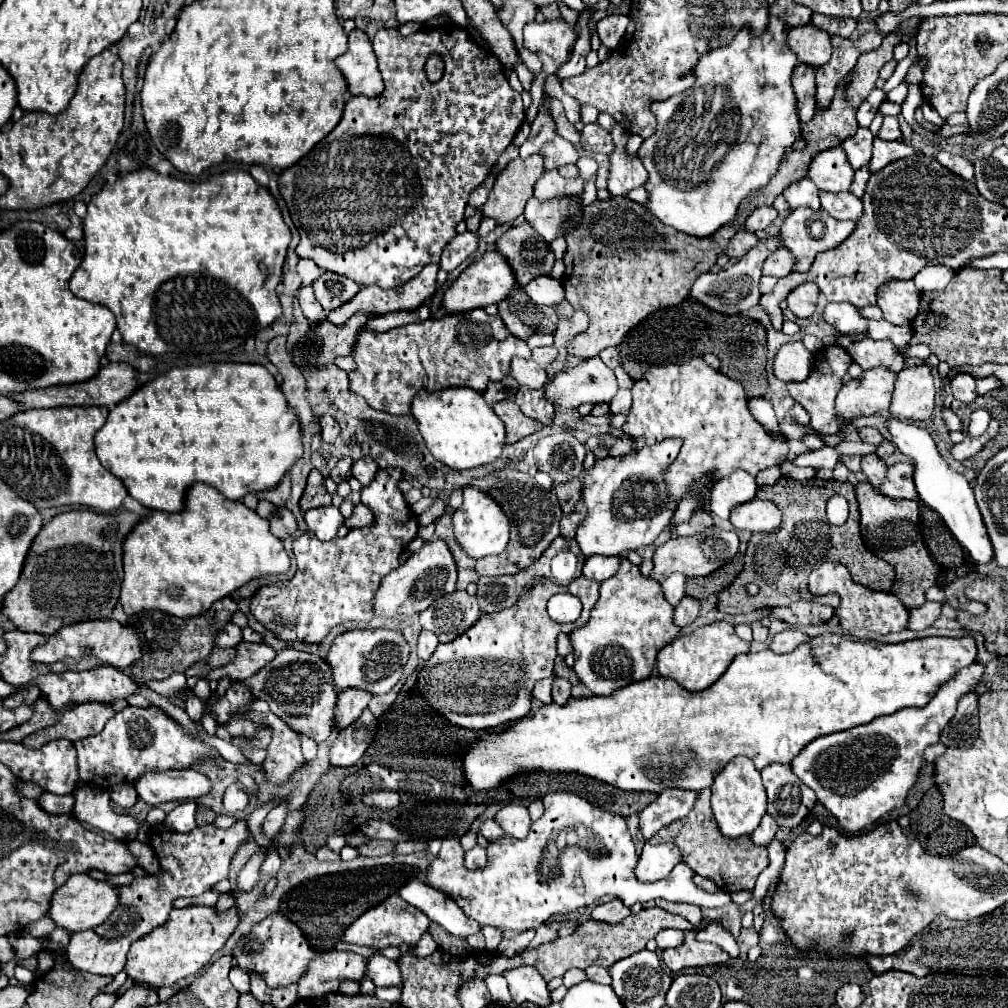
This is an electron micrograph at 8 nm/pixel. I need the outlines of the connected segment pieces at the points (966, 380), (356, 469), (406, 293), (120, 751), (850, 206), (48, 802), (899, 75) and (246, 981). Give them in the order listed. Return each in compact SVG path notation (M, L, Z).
M958 374L954 376L954 380L950 382L952 386L952 394L956 400L964 402L964 404L970 404L978 398L978 392L976 392L976 380L974 376L970 374Z
M370 456L360 458L360 460L354 462L354 466L352 466L352 476L354 476L362 486L368 486L368 484L374 480L376 472L378 472L378 466L376 466L376 462L374 462Z
M428 264L412 282L384 290L378 286L368 286L362 288L356 298L346 302L344 306L332 310L328 314L328 320L332 324L344 324L352 314L358 312L368 312L368 314L388 314L388 312L398 312L398 310L416 310L420 308L434 292L436 292L436 274L438 274L438 264Z
M130 706L106 722L98 736L74 744L78 750L78 770L86 784L108 788L120 782L134 784L140 776L154 770L186 770L200 756L216 752L210 746L198 744L178 722L166 716L158 706Z
M820 190L822 208L838 220L858 220L862 216L862 200L856 198L852 192L824 192Z
M44 792L40 798L38 798L40 806L50 812L50 814L70 814L72 812L72 794L48 794Z
M912 38L908 41L909 45L909 54L906 58L899 61L894 73L892 76L885 82L882 90L885 93L888 93L891 89L897 87L899 84L902 83L903 79L905 78L908 69L910 66L915 62L917 56L916 50L916 38Z
M232 968L230 970L230 982L238 990L238 992L248 992L250 990L250 978L248 978L248 972L240 970L240 968Z

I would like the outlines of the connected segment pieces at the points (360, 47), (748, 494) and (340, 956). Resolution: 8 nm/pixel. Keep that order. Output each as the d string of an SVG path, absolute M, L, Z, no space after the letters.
M354 28L348 38L348 50L336 58L336 66L348 80L350 94L376 98L378 94L382 94L384 82L378 70L376 54L372 50L372 42L364 34L364 30L358 28Z
M736 470L728 478L714 482L708 498L708 508L722 520L728 520L730 510L742 502L748 502L756 496L758 484L754 476L744 470Z
M326 952L314 958L308 972L298 980L300 998L320 998L330 992L338 992L342 980L360 982L366 976L368 958L354 952Z

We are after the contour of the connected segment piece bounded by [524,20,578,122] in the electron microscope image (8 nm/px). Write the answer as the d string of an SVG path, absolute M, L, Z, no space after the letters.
M546 20L542 24L528 22L524 26L524 48L538 54L542 62L542 72L532 83L532 102L530 108L526 110L526 122L532 122L532 118L536 118L544 95L544 80L550 74L554 74L562 62L570 58L576 38L578 28L564 20Z

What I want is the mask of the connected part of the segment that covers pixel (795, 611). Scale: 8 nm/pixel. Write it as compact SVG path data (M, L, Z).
M798 600L786 608L776 608L774 614L776 614L776 618L784 620L790 626L808 626L808 624L828 622L834 616L834 608L818 604L818 602Z

